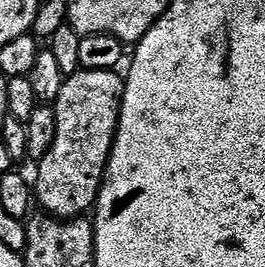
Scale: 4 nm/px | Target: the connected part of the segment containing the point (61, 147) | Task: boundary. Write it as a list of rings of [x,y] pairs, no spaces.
[[[77,70],[66,78],[59,97],[52,104],[57,132],[49,153],[36,164],[35,199],[46,216],[54,219],[76,219],[97,206],[109,155],[117,142],[117,122],[121,119],[124,78],[116,70]]]

